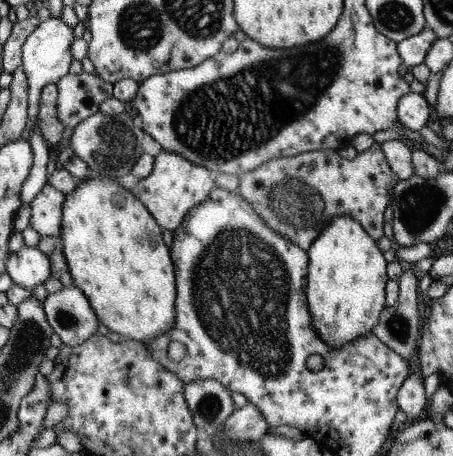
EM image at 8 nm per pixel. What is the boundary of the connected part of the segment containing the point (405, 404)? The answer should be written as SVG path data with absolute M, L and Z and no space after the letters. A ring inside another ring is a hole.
M418 370L412 371L412 376L408 376L407 382L400 387L399 405L406 414L408 421L412 422L424 412L428 407L424 391L424 378Z

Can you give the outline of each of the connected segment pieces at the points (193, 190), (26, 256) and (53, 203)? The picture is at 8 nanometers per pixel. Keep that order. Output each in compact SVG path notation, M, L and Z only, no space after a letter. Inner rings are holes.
M159 149L158 154L155 155L150 176L139 180L136 188L131 191L134 196L138 197L138 200L147 205L147 209L155 217L160 228L174 232L182 226L192 209L208 198L210 190L214 186L210 171L205 166L194 164L179 154Z
M24 245L7 258L6 271L14 283L32 291L51 276L51 259L38 247Z
M48 184L32 199L30 227L43 236L59 237L62 231L63 208L66 194Z

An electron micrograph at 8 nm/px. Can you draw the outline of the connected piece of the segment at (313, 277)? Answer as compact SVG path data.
M356 217L334 218L307 251L310 277L307 280L307 303L320 338L329 347L343 347L373 331L387 302L386 262L378 243Z

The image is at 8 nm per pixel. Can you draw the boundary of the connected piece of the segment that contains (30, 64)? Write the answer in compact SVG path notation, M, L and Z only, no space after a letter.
M50 17L40 23L22 45L21 66L28 77L28 110L26 110L28 122L25 131L20 136L28 142L34 124L37 123L42 89L47 84L57 83L63 76L69 74L69 68L73 61L71 53L71 46L75 39L73 30L74 27L68 26L60 17Z

